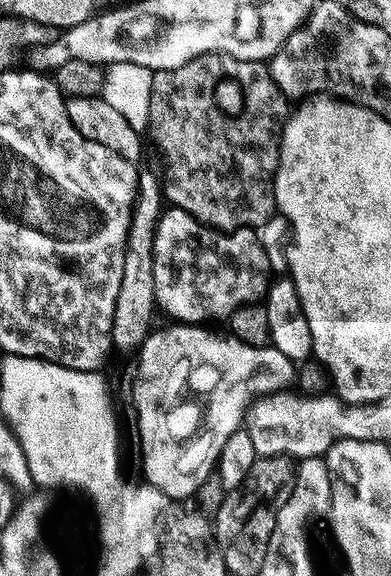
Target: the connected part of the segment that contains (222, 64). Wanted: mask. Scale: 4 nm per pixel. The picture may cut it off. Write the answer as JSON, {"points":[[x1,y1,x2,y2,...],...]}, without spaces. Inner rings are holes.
{"points":[[211,52,186,62,186,66,155,73,150,90,150,118,146,136,147,139,152,139,153,146,164,159,163,199,171,207,186,210,186,214,193,216,199,224,215,228,218,232,233,232,239,228,263,229,263,224,278,212,276,196,270,196,274,194,274,184,268,184,268,178,276,178,276,174,270,172,278,170,278,164,274,164,274,160,280,160,280,148,274,146,280,146,280,137,284,132,278,132,278,128,284,128,289,115,290,101,272,77,271,67,262,60,243,60,221,52],[224,74,228,76,228,80,244,80,244,92,240,96,240,118,234,120,218,114,212,100,216,92,216,78],[218,132,220,140,224,142,222,156,206,152,208,148,202,146,206,134,210,134,208,138,212,138,214,142,218,138,214,134],[216,160,220,160,220,168,214,168]]}

